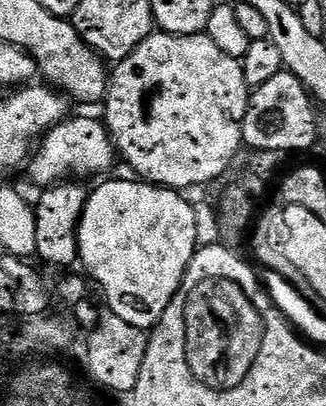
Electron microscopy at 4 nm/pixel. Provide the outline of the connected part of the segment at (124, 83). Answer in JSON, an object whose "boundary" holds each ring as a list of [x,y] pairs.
{"boundary":[[[154,33],[130,53],[121,63],[115,64],[111,68],[110,78],[108,80],[108,94],[106,102],[103,104],[104,115],[108,134],[112,136],[113,144],[121,160],[125,159],[134,170],[137,171],[141,180],[157,184],[169,189],[185,189],[184,187],[200,187],[203,183],[212,183],[219,180],[228,172],[234,160],[241,154],[244,138],[242,137],[242,121],[246,117],[248,108],[248,97],[250,88],[248,82],[244,80],[244,69],[241,60],[234,57],[226,57],[214,41],[210,41],[207,34],[198,35],[166,35],[163,33]]]}

